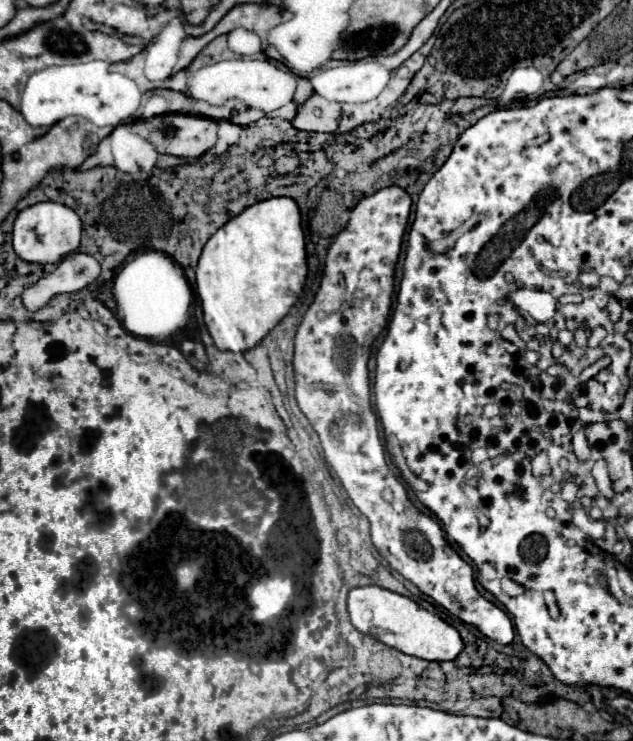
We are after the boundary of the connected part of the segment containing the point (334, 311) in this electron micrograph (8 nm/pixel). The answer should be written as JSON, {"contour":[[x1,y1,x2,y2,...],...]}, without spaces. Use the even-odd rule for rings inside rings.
{"contour":[[386,187,378,193,364,197,350,213,350,221,344,231,336,235,328,249,324,279,320,283,320,291,316,293,314,303,306,311,298,331,296,331,296,353,294,353,294,379,296,379,296,401,300,411,308,417,314,431,320,439,319,453,326,462,326,467,338,477,338,483,347,493,352,514,357,521,367,517,370,523,371,540,379,553,378,563,386,569,396,571,404,579,412,581,424,595,432,597,452,615,460,617,464,623,478,627,486,637,500,645,508,645,514,639,514,627,510,617,486,601,474,585,472,567,448,545,444,539,444,531,436,519,418,511,414,503,408,499,404,485,390,471,386,461,386,451,378,433,378,417,372,411,370,403,370,373,368,359,372,343,376,341,380,329,386,327,388,315,392,309,394,297,394,273,396,261,402,247,402,237,410,217,410,195,400,187]]}

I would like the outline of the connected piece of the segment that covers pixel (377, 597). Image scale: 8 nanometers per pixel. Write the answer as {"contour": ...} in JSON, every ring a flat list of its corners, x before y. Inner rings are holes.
{"contour":[[378,585,368,587,356,587,348,593,348,613,352,625,364,633,372,635,378,641,382,641,388,647,394,647,406,655,426,659,426,661,454,661,462,649,464,643,460,639,460,633,442,621,438,615,422,609,412,599,392,593,388,589,382,589]]}

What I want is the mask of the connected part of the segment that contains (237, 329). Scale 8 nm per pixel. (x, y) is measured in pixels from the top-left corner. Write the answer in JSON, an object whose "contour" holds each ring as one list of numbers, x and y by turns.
{"contour":[[272,197,244,209,240,215,220,227,204,245,196,267,196,291,202,301,206,327,220,351,246,353,254,349,288,315,302,295,308,277,308,261,300,221,300,209,294,199]]}

